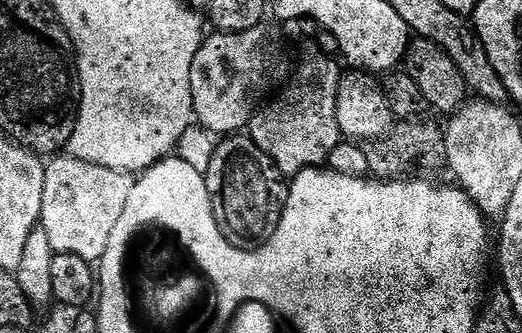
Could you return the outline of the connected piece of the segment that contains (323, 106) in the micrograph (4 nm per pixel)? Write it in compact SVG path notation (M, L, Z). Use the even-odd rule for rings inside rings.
M309 45L302 53L289 84L285 88L282 86L264 106L254 111L249 121L249 138L277 163L281 174L286 177L298 175L308 167L328 164L331 149L343 142L339 121L335 117L335 101L343 74L342 68L337 68L337 62L334 56L323 53L316 45Z

